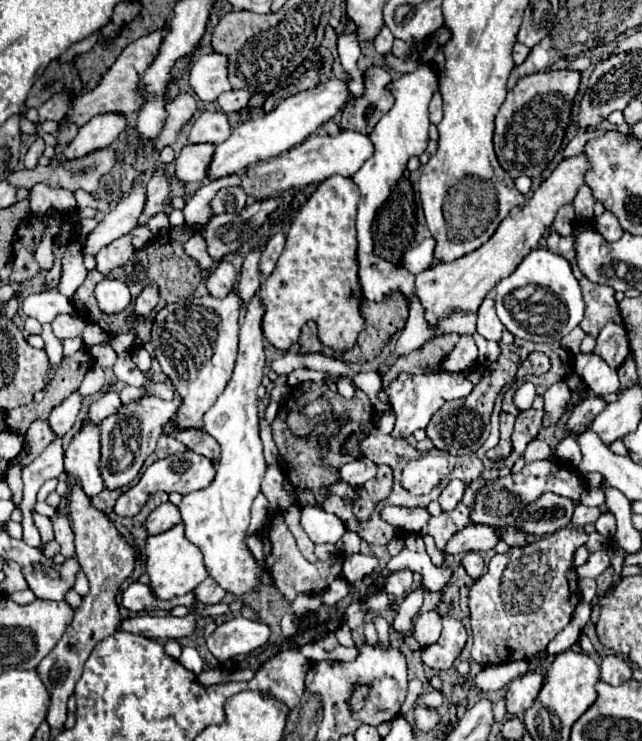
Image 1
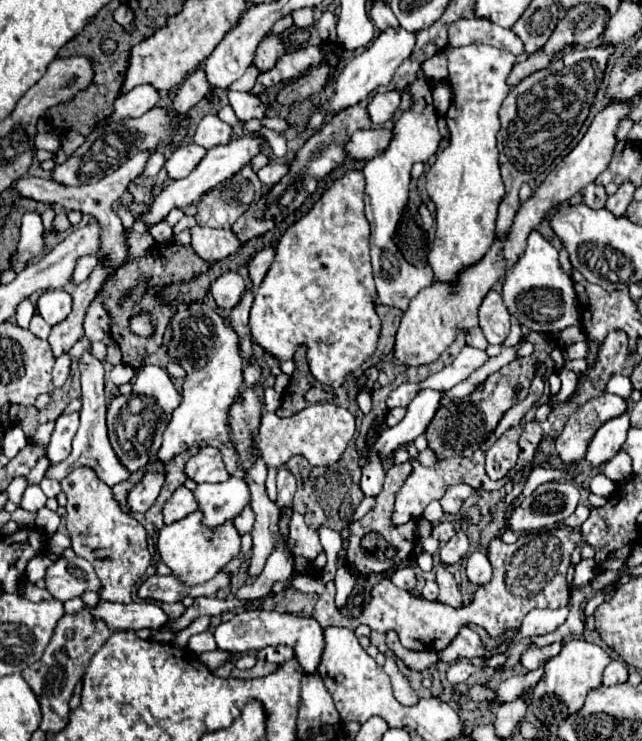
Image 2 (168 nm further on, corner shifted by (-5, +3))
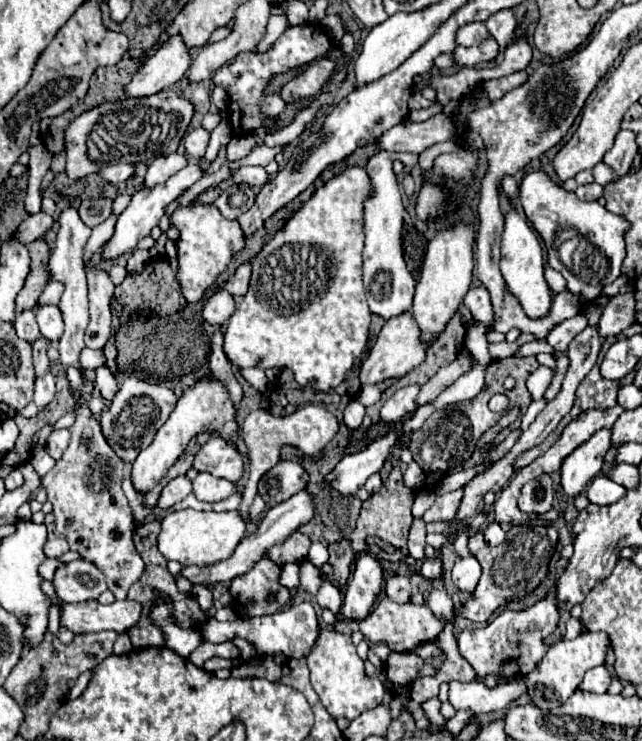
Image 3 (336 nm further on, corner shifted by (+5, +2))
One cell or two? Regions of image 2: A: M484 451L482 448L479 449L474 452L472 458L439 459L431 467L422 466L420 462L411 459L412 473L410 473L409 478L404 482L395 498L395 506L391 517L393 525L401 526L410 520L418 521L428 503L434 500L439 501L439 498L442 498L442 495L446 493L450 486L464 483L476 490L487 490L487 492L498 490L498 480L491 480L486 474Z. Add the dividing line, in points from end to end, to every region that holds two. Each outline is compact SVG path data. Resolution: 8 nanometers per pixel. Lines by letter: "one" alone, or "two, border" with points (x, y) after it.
A: one

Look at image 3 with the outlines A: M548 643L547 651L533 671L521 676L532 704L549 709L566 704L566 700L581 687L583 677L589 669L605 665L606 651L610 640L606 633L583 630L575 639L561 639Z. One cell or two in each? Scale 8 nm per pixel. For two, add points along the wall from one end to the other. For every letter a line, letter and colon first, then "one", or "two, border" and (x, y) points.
A: one

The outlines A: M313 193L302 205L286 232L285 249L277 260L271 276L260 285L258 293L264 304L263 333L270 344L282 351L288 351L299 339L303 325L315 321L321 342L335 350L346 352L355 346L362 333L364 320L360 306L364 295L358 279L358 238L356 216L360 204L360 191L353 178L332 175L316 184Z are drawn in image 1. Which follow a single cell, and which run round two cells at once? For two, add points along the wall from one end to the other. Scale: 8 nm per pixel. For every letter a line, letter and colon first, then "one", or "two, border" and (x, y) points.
A: one

